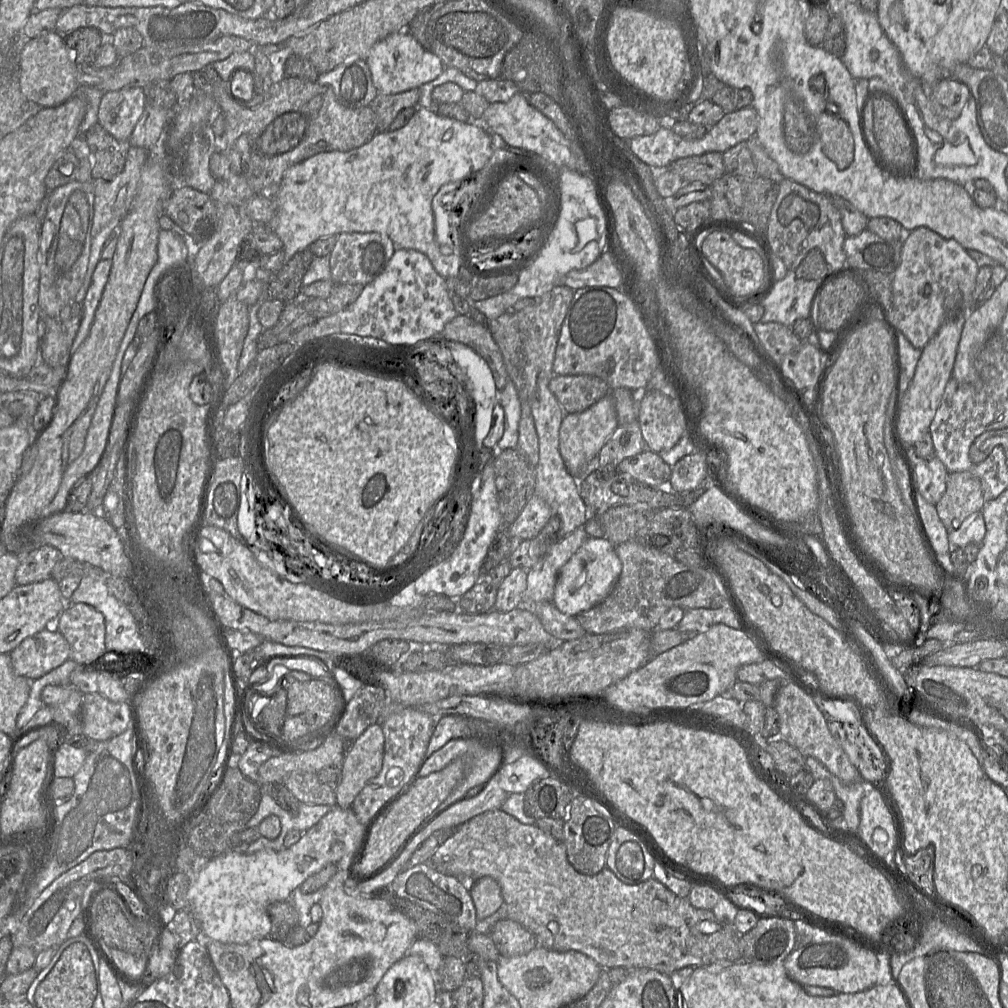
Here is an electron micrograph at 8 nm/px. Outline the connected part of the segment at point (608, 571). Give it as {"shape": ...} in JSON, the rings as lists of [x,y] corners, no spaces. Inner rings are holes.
{"shape":[[[587,538],[580,548],[560,569],[552,603],[562,613],[576,616],[600,604],[617,583],[622,564],[614,546],[606,538]]]}

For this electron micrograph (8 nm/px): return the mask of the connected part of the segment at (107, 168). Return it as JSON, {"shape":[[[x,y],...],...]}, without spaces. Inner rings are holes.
{"shape":[[[99,122],[87,131],[86,141],[92,152],[94,180],[112,180],[123,171],[130,141],[117,140]]]}

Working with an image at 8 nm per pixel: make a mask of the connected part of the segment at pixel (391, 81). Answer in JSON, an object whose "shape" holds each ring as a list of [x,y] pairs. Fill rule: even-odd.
{"shape":[[[407,30],[394,33],[377,42],[370,50],[366,64],[379,93],[399,94],[433,81],[444,70],[439,57],[426,50]]]}

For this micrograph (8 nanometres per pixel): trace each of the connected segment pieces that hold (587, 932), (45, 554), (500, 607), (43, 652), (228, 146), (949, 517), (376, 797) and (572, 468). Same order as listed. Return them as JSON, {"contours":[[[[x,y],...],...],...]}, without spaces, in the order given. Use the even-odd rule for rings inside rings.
{"contours":[[[[502,809],[486,811],[475,816],[463,825],[456,828],[451,835],[436,849],[430,863],[440,873],[457,877],[467,883],[474,882],[482,877],[491,877],[499,884],[504,900],[506,918],[512,919],[528,929],[536,938],[537,945],[552,951],[566,952],[578,951],[595,960],[602,969],[624,967],[628,969],[655,969],[661,973],[671,975],[674,971],[684,967],[702,967],[708,972],[716,973],[725,966],[742,962],[740,949],[740,935],[734,925],[726,925],[716,918],[712,910],[695,908],[687,898],[681,898],[670,891],[665,885],[654,877],[636,885],[629,885],[621,880],[607,867],[594,875],[584,875],[577,872],[568,860],[566,847],[563,841],[556,840],[537,825],[521,823],[515,817],[507,814]],[[702,921],[709,921],[714,932],[703,933],[698,929]]],[[[49,545],[29,546],[19,554],[15,572],[17,585],[28,585],[51,578],[53,567],[64,558],[61,551]]],[[[514,568],[497,588],[494,610],[508,612],[524,604],[528,570]]],[[[54,627],[26,638],[10,653],[16,674],[35,680],[63,664],[70,655],[70,646]]],[[[211,65],[192,75],[197,93],[212,96],[225,118],[225,131],[221,137],[216,137],[215,151],[223,153],[229,159],[232,172],[242,175],[257,195],[272,196],[275,199],[276,188],[291,166],[322,152],[359,148],[378,132],[376,115],[370,106],[346,107],[337,99],[331,87],[318,82],[285,77],[278,83],[269,84],[269,92],[261,104],[248,108],[228,94],[219,74]]],[[[962,471],[949,472],[945,493],[935,507],[949,532],[958,529],[971,514],[982,511],[984,504],[980,479],[971,472]]],[[[403,708],[382,723],[384,756],[381,771],[363,787],[350,807],[362,824],[374,819],[419,777],[420,767],[425,761],[427,747],[435,728],[435,720],[431,715],[416,708]]],[[[611,391],[588,409],[565,414],[559,430],[559,451],[569,474],[577,481],[582,479],[582,473],[589,462],[595,458],[609,437],[618,427],[617,414]]]]}

